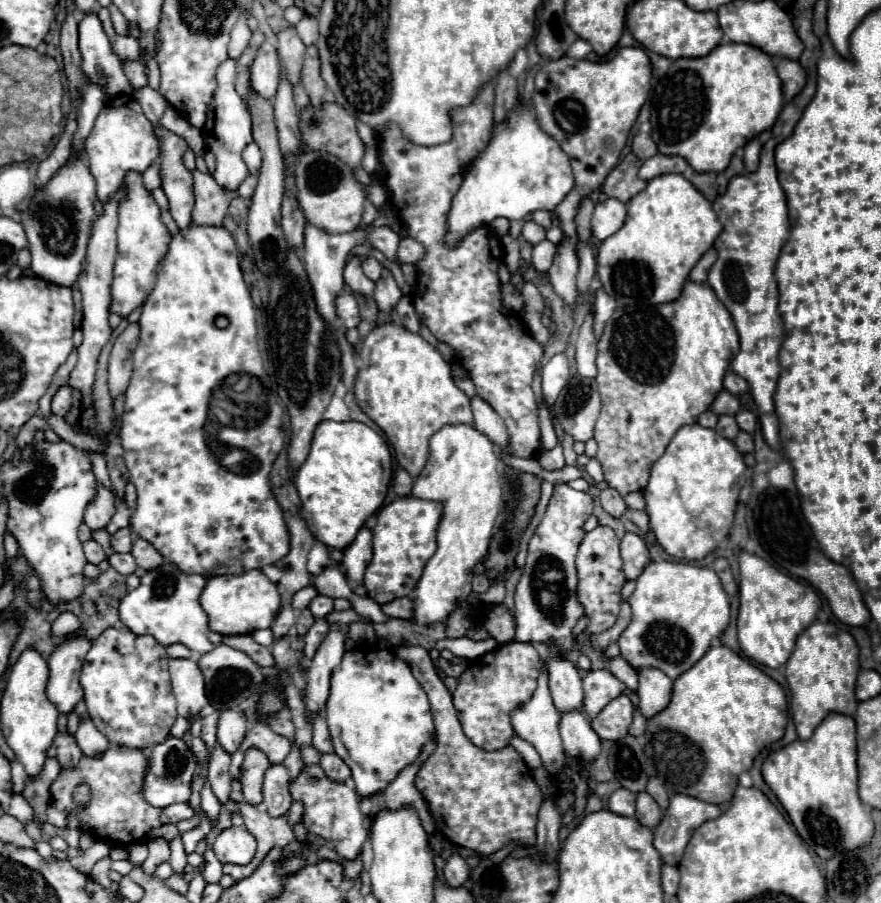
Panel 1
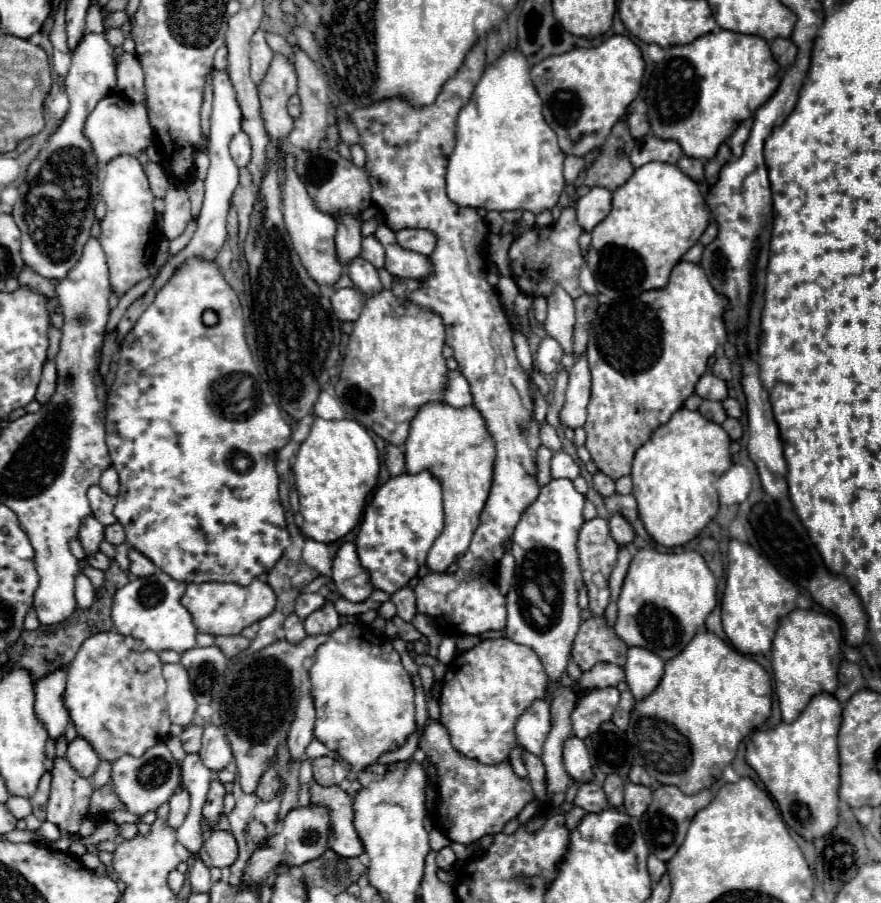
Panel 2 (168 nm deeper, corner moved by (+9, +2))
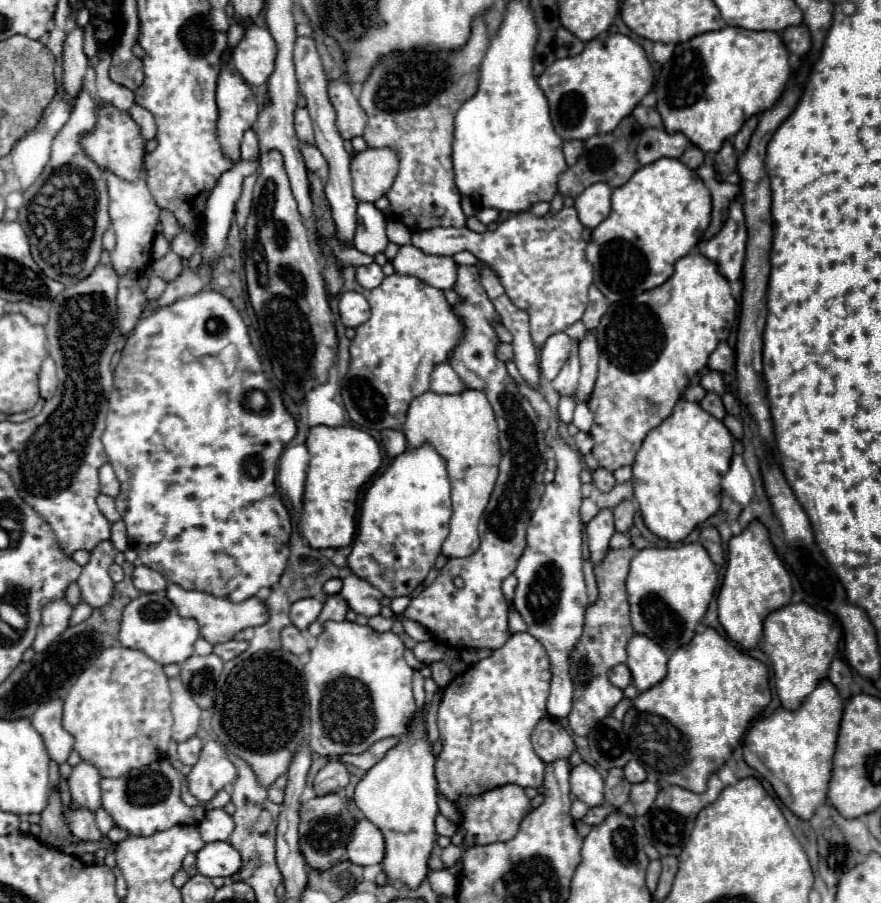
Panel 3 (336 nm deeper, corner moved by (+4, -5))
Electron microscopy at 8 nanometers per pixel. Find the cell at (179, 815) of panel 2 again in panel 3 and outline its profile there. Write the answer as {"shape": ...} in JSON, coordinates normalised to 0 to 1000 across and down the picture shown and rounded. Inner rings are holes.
{"shape":[[[237,818],[230,825],[228,838],[215,856],[215,876],[221,885],[237,887],[251,876],[258,867],[269,863],[269,852],[260,843],[255,829],[244,821]]]}

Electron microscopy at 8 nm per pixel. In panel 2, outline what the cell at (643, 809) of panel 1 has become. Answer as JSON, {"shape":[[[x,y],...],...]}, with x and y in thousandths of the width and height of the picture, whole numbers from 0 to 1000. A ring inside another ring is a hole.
{"shape":[[[717,866],[711,868],[711,873],[708,873],[711,901],[726,906],[733,899],[738,886],[740,886],[740,873],[729,870],[729,868],[717,868]]]}

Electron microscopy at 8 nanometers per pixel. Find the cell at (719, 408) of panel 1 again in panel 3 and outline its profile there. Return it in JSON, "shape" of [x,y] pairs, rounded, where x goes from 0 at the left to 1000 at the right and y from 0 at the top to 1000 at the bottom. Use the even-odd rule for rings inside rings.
{"shape":[[[805,411],[802,415],[796,417],[796,429],[800,433],[814,435],[814,437],[823,437],[823,426],[821,426],[821,417],[814,411]]]}

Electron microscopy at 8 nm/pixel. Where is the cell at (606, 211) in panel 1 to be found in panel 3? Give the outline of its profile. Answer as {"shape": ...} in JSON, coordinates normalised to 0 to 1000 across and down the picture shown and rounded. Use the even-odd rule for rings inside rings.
{"shape":[[[675,203],[673,207],[666,207],[657,216],[657,245],[673,254],[682,245],[691,240],[694,234],[694,207],[689,203]]]}

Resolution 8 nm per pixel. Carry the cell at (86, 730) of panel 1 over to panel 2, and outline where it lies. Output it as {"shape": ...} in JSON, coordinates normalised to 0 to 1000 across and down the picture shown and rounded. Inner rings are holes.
{"shape":[[[86,817],[84,822],[77,824],[77,835],[75,835],[75,842],[82,846],[82,850],[86,850],[86,855],[91,855],[91,859],[95,862],[102,862],[107,857],[107,853],[111,850],[111,844],[114,839],[109,837],[109,833],[104,831],[104,826],[93,819],[93,817]]]}

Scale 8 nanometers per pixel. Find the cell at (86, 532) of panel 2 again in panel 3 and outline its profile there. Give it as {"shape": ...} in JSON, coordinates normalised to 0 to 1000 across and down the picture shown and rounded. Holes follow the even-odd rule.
{"shape":[[[115,599],[103,610],[101,623],[94,628],[87,646],[92,650],[92,666],[103,672],[117,672],[128,661],[128,643],[124,639],[124,626],[128,623],[131,608],[126,599]]]}

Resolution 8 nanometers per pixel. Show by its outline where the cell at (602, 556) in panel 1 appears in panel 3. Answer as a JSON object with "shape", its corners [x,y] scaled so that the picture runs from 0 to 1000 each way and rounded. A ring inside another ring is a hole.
{"shape":[[[682,564],[678,573],[671,575],[671,579],[666,581],[666,604],[671,610],[671,623],[673,628],[682,626],[684,619],[691,612],[691,599],[698,590],[696,584],[696,566],[694,564]]]}

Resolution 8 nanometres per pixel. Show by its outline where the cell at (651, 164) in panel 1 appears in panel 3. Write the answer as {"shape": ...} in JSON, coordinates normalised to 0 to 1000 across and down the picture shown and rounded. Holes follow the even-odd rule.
{"shape":[[[734,143],[728,147],[723,176],[728,183],[737,183],[750,174],[771,176],[780,163],[782,156],[778,154],[778,150],[759,150],[753,143]]]}

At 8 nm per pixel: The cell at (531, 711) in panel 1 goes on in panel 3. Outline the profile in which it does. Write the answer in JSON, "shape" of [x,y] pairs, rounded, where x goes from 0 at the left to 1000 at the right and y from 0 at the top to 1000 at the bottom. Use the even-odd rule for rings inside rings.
{"shape":[[[616,794],[607,807],[605,807],[605,814],[603,814],[603,823],[605,823],[605,829],[607,834],[619,843],[619,845],[625,845],[625,843],[632,843],[637,838],[646,838],[653,823],[648,818],[648,814],[637,805],[637,801],[628,794]]]}

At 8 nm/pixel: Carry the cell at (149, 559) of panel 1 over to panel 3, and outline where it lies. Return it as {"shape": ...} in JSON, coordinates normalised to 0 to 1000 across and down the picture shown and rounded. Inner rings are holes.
{"shape":[[[156,626],[151,632],[151,648],[162,657],[176,657],[176,654],[185,654],[190,650],[190,643],[183,635],[174,632],[171,628]]]}

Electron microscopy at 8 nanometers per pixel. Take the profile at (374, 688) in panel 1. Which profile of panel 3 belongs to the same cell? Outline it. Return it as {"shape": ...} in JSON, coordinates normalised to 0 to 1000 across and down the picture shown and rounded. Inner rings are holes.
{"shape":[[[398,688],[369,690],[369,699],[360,705],[360,714],[353,721],[351,734],[346,736],[346,761],[353,783],[353,812],[351,825],[355,834],[364,838],[389,836],[389,834],[412,834],[423,823],[437,816],[455,816],[464,807],[469,792],[473,787],[469,774],[469,741],[457,730],[460,714],[446,701],[430,701],[426,697],[410,694]]]}

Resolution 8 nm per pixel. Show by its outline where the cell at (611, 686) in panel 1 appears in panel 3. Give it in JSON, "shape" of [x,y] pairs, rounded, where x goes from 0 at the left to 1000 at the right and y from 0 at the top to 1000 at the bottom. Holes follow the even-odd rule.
{"shape":[[[700,736],[691,743],[691,754],[703,761],[703,763],[709,763],[714,756],[716,756],[716,743],[712,736]]]}

